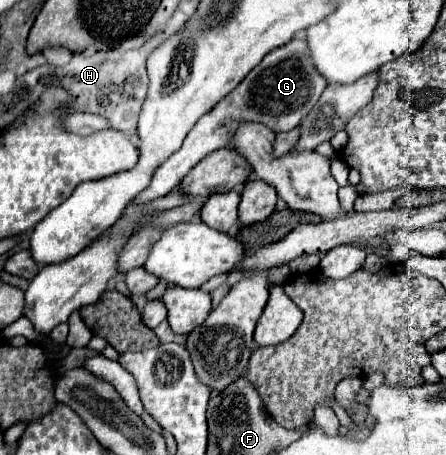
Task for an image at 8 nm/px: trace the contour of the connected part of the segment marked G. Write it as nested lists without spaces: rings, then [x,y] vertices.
[[[293,38],[289,44],[273,50],[263,58],[263,62],[257,68],[253,68],[245,76],[245,80],[227,98],[223,98],[211,112],[207,112],[195,124],[195,128],[187,134],[183,146],[155,170],[149,188],[145,188],[133,200],[133,204],[151,202],[155,198],[169,194],[197,162],[201,162],[207,154],[231,144],[233,124],[237,124],[237,120],[259,122],[275,132],[287,132],[289,128],[295,128],[317,104],[325,86],[325,78],[321,78],[321,74],[315,72],[313,62],[309,60],[309,48],[305,48],[305,38]]]

